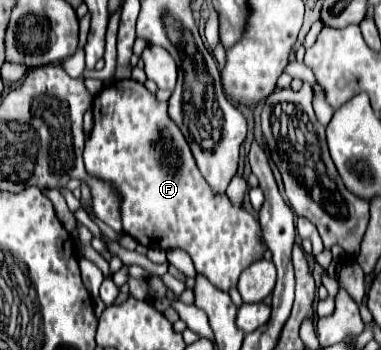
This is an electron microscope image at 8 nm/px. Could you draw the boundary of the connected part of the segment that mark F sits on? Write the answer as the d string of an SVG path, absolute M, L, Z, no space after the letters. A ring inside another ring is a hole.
M123 79L111 83L95 95L93 117L95 125L85 141L83 153L85 167L91 175L113 183L123 195L123 231L145 247L161 251L183 249L193 259L197 273L205 275L217 289L227 291L229 287L235 287L241 271L253 261L259 261L267 251L265 243L259 239L261 227L251 213L231 205L225 195L215 195L211 191L195 165L183 133L167 115L167 103L157 101L143 83Z

